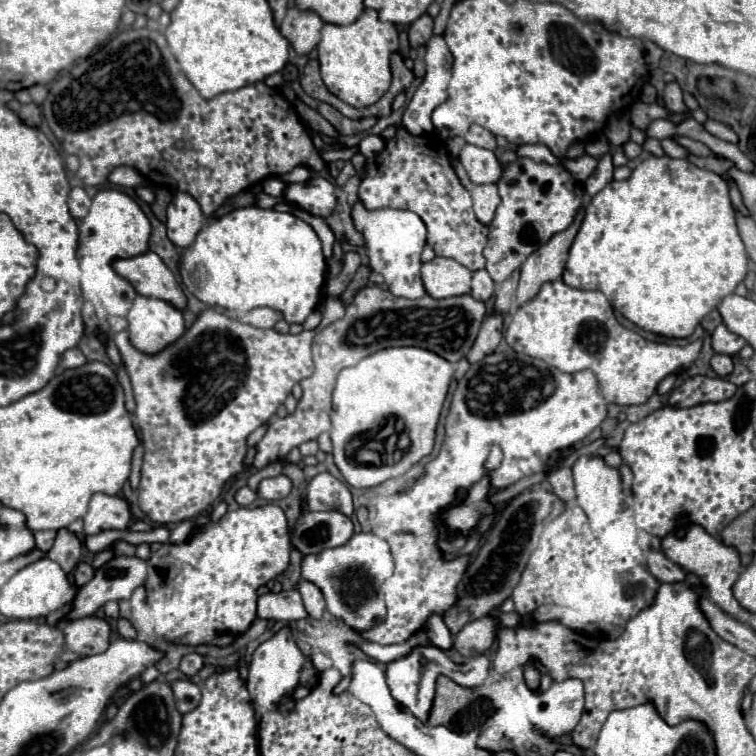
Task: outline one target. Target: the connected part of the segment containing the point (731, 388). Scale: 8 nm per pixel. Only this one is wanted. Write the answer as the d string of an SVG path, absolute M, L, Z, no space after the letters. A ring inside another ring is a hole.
M690 377L670 393L674 407L692 407L708 401L724 401L736 393L736 385L722 377Z

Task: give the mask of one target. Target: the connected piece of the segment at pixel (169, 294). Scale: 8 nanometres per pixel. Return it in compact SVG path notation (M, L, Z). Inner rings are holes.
M148 251L132 259L118 259L114 263L114 269L122 277L126 277L140 295L166 299L168 303L174 303L174 307L178 307L180 311L186 309L188 299L184 289L156 253Z

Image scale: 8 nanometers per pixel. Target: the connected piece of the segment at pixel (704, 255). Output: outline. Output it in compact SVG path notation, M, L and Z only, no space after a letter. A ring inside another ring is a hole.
M648 157L646 161L642 161L628 179L624 181L610 181L600 193L596 193L588 205L586 205L586 215L582 221L582 227L570 247L570 257L566 263L566 271L562 273L562 281L568 283L570 287L580 287L580 289L600 289L608 301L612 303L614 309L618 309L628 321L644 331L656 333L656 335L664 335L664 337L672 337L672 339L684 339L690 337L696 329L696 325L700 323L700 319L704 315L708 315L726 295L734 293L736 285L746 277L748 271L748 255L744 249L744 243L738 235L736 229L736 221L734 221L734 209L728 197L728 183L714 171L708 169L700 169L696 165L692 165L686 159L670 159L670 157Z

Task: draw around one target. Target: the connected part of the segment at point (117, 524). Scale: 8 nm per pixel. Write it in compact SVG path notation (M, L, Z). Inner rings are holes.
M98 493L90 499L88 513L84 519L84 533L96 535L108 529L126 529L130 517L130 507L122 497Z

